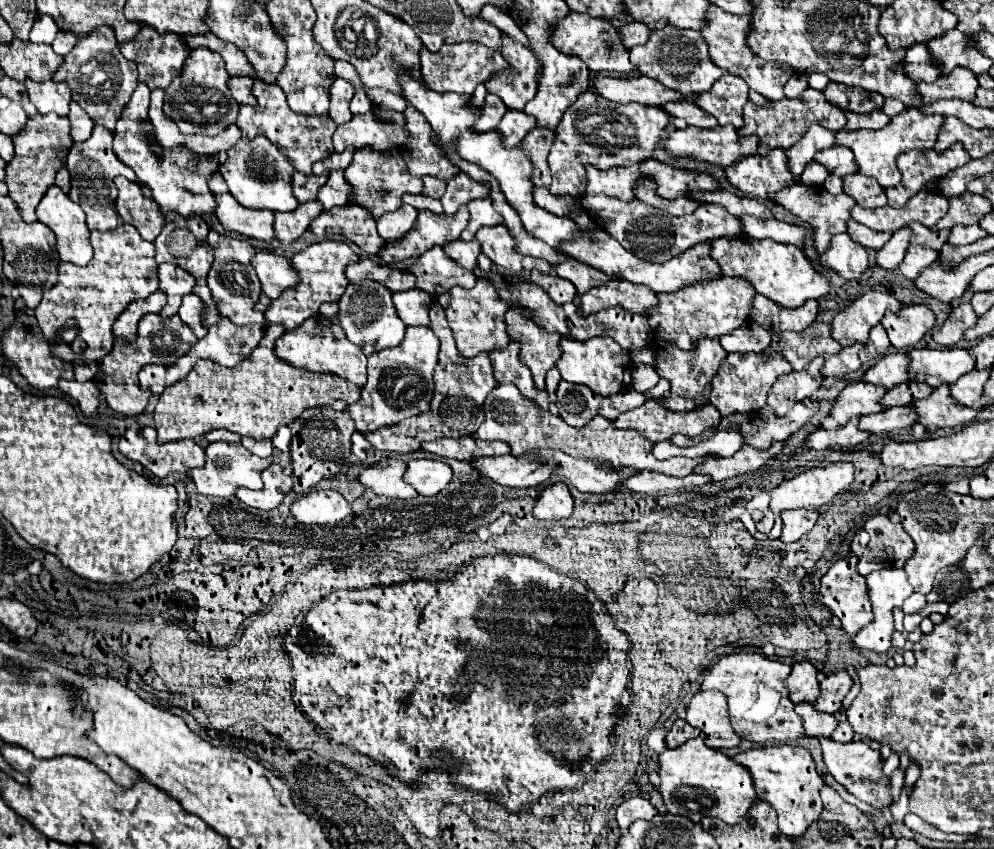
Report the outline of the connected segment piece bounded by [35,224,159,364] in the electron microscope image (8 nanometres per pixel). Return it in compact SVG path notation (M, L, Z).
M121 224L111 232L91 232L93 260L87 266L75 266L69 262L59 264L59 282L43 294L41 304L35 308L37 324L43 334L53 342L55 332L63 328L67 318L79 322L79 338L87 342L87 350L77 356L64 341L53 347L53 356L65 358L69 362L91 364L101 360L113 348L113 324L119 314L127 308L129 302L147 298L157 290L157 264L155 264L155 246L141 238L137 228L131 224Z

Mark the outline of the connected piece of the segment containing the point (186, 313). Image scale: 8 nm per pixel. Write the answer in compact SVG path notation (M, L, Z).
M187 294L185 298L183 298L183 304L181 304L181 308L179 308L179 316L181 316L181 320L189 326L189 328L193 328L193 332L195 332L195 336L197 338L205 338L207 336L207 326L203 324L203 312L205 312L205 302L199 298L199 296L195 296L195 294Z

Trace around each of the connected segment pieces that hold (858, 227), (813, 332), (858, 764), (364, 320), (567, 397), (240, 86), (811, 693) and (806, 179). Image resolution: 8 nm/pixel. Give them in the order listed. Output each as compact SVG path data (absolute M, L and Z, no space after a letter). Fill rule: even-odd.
M853 218L847 222L847 230L853 236L853 240L857 240L865 248L873 248L873 250L881 250L883 244L889 242L891 236L893 236L893 232L877 232L877 230L871 230L871 228L855 222Z
M813 322L803 332L779 332L771 338L771 348L781 352L793 370L803 370L815 356L837 354L841 344L831 338L831 326Z
M819 738L819 742L821 742L821 748L823 748L823 762L839 784L843 784L859 800L871 804L875 810L881 810L881 808L891 804L891 796L889 796L889 788L887 788L889 778L885 778L883 772L881 772L881 754L879 754L879 750L873 750L865 742L839 744L831 738Z
M361 280L361 282L349 282L345 294L339 298L339 312L337 312L337 322L341 324L343 332L347 338L357 344L367 356L373 352L379 352L389 346L397 346L403 340L405 334L405 324L397 316L395 304L391 300L393 292L385 288L383 284L377 284L375 280Z
M561 380L559 388L557 388L557 408L559 408L559 416L561 416L565 422L569 422L571 426L581 428L581 426L585 426L587 422L591 422L593 416L597 416L597 414L601 414L601 416L605 416L605 418L609 418L609 420L615 420L615 416L619 416L619 412L637 408L637 406L641 406L641 404L643 404L645 400L649 400L649 398L667 396L667 394L669 394L669 382L667 382L667 380L659 380L657 386L655 386L653 390L649 390L649 392L645 392L645 394L635 392L635 390L625 390L625 392L619 392L617 396L607 396L607 398L597 396L597 394L595 394L591 388L587 388L587 386L571 384L571 382Z
M231 76L229 78L229 86L231 86L231 92L233 92L233 98L239 102L239 104L255 104L257 106L257 100L251 92L251 86L253 86L253 78L251 76Z
M803 660L793 666L791 676L787 678L787 690L795 704L799 702L815 702L819 694L819 682L817 682L817 668Z
M811 160L811 162L805 166L803 174L801 174L801 182L807 184L807 186L815 186L815 184L819 186L819 184L825 182L827 176L829 176L827 168L825 168L823 164L819 164L817 160Z

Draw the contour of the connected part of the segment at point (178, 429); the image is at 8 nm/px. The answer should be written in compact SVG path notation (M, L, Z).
M269 324L259 346L235 368L221 368L211 360L197 360L183 380L175 382L159 396L153 412L157 442L183 438L195 440L217 428L225 428L253 440L271 440L281 426L293 424L307 408L329 406L339 398L353 404L361 396L359 386L345 378L331 372L295 368L275 356L275 340L283 334L283 324Z

